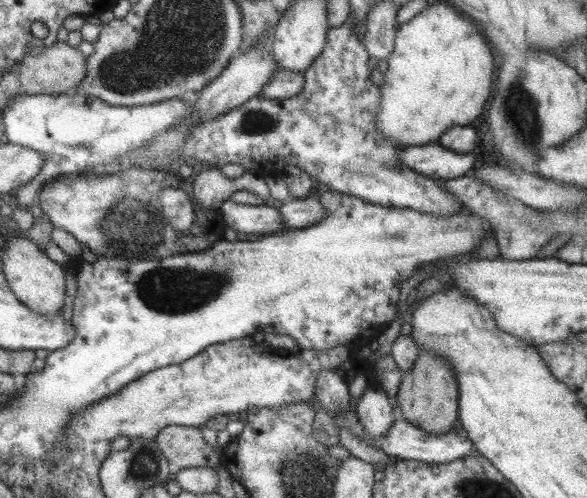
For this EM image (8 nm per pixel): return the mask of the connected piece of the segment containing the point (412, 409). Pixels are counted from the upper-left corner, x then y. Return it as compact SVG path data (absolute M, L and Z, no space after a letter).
M421 350L415 365L409 372L403 374L396 400L397 406L399 406L398 417L414 424L426 433L446 434L446 432L454 430L454 423L458 420L458 410L460 410L458 383L451 366L441 356L437 356L429 350Z

